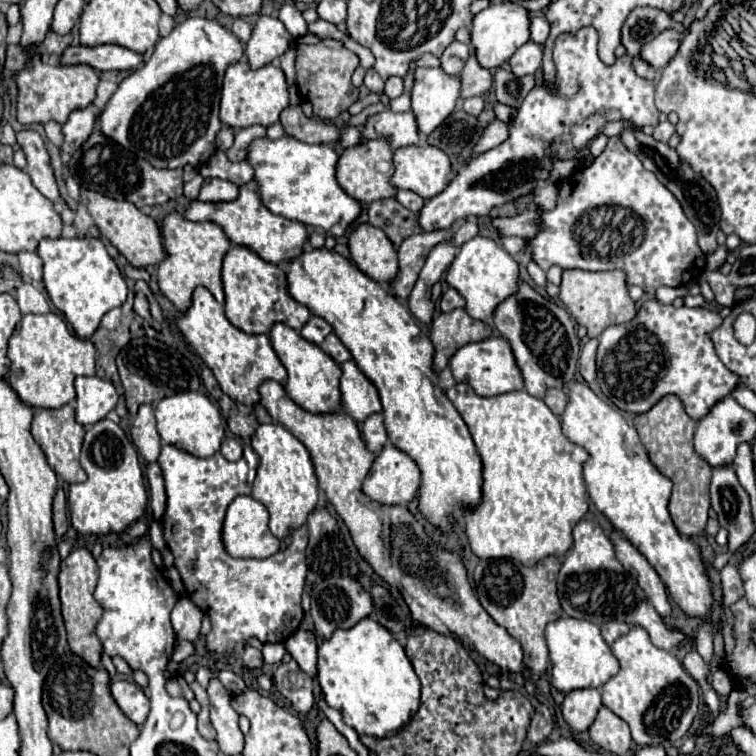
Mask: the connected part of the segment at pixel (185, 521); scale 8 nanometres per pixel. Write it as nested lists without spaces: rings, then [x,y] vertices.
[[[162,444],[158,464],[168,494],[162,518],[164,538],[176,558],[176,568],[190,600],[212,620],[212,632],[206,636],[208,650],[232,650],[252,636],[266,644],[294,634],[302,622],[300,596],[306,580],[304,552],[308,528],[298,528],[290,546],[264,560],[232,558],[222,542],[226,508],[238,494],[250,494],[258,470],[258,454],[250,446],[244,446],[242,458],[238,462],[228,462],[220,452],[210,458],[196,458],[176,446]]]

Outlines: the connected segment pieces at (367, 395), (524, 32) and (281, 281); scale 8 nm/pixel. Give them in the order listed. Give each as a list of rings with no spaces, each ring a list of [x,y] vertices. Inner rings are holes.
[[[348,360],[342,364],[340,392],[342,392],[344,410],[358,422],[382,410],[376,386],[364,376],[364,372],[356,366],[354,360]]]
[[[512,2],[490,4],[486,10],[478,12],[472,18],[472,26],[470,26],[470,44],[472,44],[474,56],[478,58],[478,64],[486,66],[488,70],[500,68],[516,52],[516,48],[520,48],[530,40],[528,18],[530,14],[522,6]]]
[[[234,246],[228,250],[222,266],[224,282],[224,308],[228,320],[246,334],[268,334],[270,328],[278,322],[288,324],[296,332],[310,320],[310,310],[296,302],[286,290],[286,274],[276,264],[270,264],[250,248]]]

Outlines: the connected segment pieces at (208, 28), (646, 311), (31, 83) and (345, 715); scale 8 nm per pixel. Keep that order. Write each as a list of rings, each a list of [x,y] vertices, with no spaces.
[[[188,18],[178,24],[166,38],[154,48],[152,58],[128,78],[124,78],[118,90],[112,94],[104,110],[100,112],[96,126],[108,138],[114,138],[120,146],[148,160],[154,168],[184,168],[192,164],[200,168],[214,154],[216,132],[222,128],[218,120],[218,106],[222,94],[222,78],[230,64],[236,64],[242,58],[240,40],[224,26],[206,18]]]
[[[648,300],[638,310],[636,318],[628,324],[606,328],[598,340],[598,386],[602,394],[612,400],[620,410],[646,412],[654,402],[666,394],[682,400],[690,418],[700,420],[714,402],[730,394],[740,382],[718,358],[710,332],[722,324],[718,312],[708,308],[674,308]]]
[[[38,56],[30,58],[22,72],[16,74],[18,82],[18,122],[20,124],[46,124],[50,120],[64,124],[74,110],[84,110],[96,98],[98,76],[92,66],[48,66]]]
[[[372,618],[360,620],[348,630],[334,630],[334,634],[324,640],[318,648],[318,684],[324,694],[324,700],[330,708],[342,714],[342,720],[352,726],[358,734],[370,734],[376,738],[386,738],[404,726],[414,710],[420,706],[420,680],[398,640],[384,626]]]

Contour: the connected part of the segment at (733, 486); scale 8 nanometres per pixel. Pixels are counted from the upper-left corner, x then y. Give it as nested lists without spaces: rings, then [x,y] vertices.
[[[716,466],[712,470],[710,496],[720,526],[730,532],[728,548],[736,550],[754,534],[754,524],[748,494],[740,486],[732,466]]]

